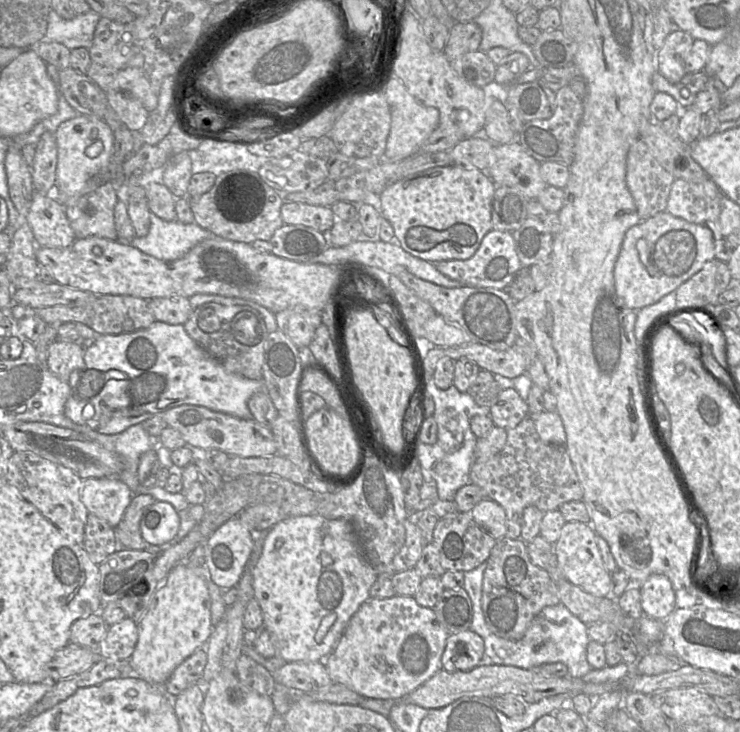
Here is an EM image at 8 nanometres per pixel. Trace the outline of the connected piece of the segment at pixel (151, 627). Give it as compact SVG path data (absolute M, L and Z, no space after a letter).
M175 565L156 589L145 614L137 622L138 640L128 660L139 679L164 685L177 666L207 643L213 629L207 580L212 580L207 566L191 568L187 565Z

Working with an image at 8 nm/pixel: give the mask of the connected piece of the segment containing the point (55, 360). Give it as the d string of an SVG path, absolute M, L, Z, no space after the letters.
M54 341L47 349L46 364L49 370L61 381L69 383L71 373L84 366L86 347L71 342Z

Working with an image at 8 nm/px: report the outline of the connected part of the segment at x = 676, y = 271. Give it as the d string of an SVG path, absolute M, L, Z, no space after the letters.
M666 211L640 221L626 231L615 262L614 286L616 296L628 309L633 311L656 303L696 274L706 262L714 259L713 245L714 237L707 227L674 217Z

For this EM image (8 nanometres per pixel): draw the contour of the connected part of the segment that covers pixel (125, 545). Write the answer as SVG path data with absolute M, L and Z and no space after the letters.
M133 495L119 524L114 528L117 550L146 551L151 544L140 533L140 519L143 510L157 501L150 495Z

